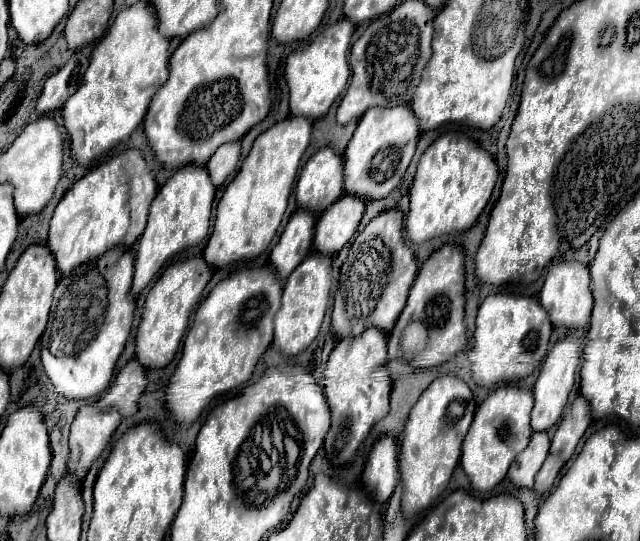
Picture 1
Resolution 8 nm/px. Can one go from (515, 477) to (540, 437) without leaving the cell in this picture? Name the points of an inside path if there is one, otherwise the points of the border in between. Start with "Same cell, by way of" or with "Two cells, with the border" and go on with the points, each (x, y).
Same cell, by way of (518, 476)

